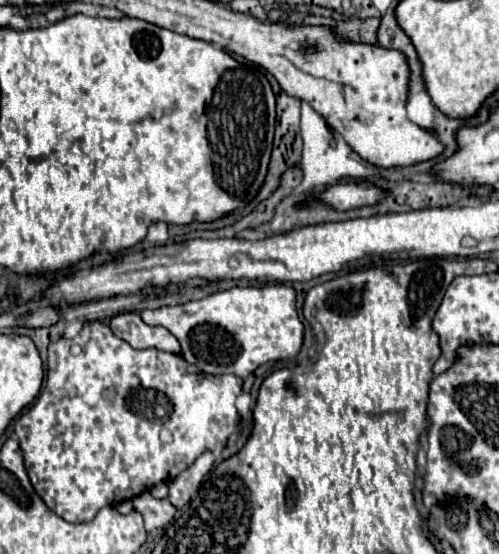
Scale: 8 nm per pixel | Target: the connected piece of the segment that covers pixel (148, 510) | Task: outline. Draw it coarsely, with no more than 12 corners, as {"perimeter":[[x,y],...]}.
{"perimeter":[[149,493],[131,503],[143,515],[147,531],[167,525],[175,507]]}

